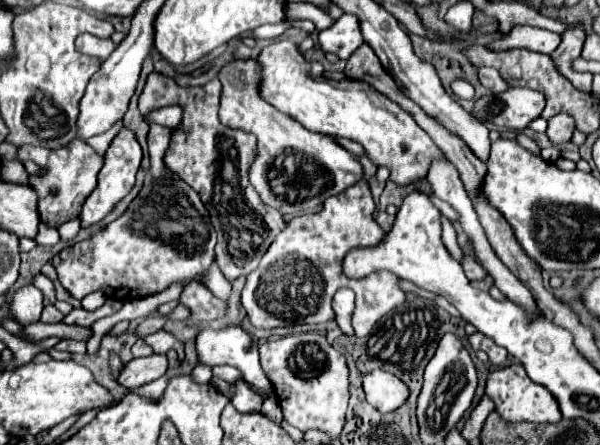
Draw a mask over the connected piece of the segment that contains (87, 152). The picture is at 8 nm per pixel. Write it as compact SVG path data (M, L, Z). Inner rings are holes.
M72 140L68 146L62 146L58 150L30 146L30 144L20 146L16 159L20 162L32 160L44 170L42 176L30 176L30 186L40 198L40 204L38 204L40 220L52 228L58 228L62 222L76 218L80 214L82 202L96 188L96 176L104 166L104 156L98 156L92 150L92 146L88 146L88 142L84 140Z

